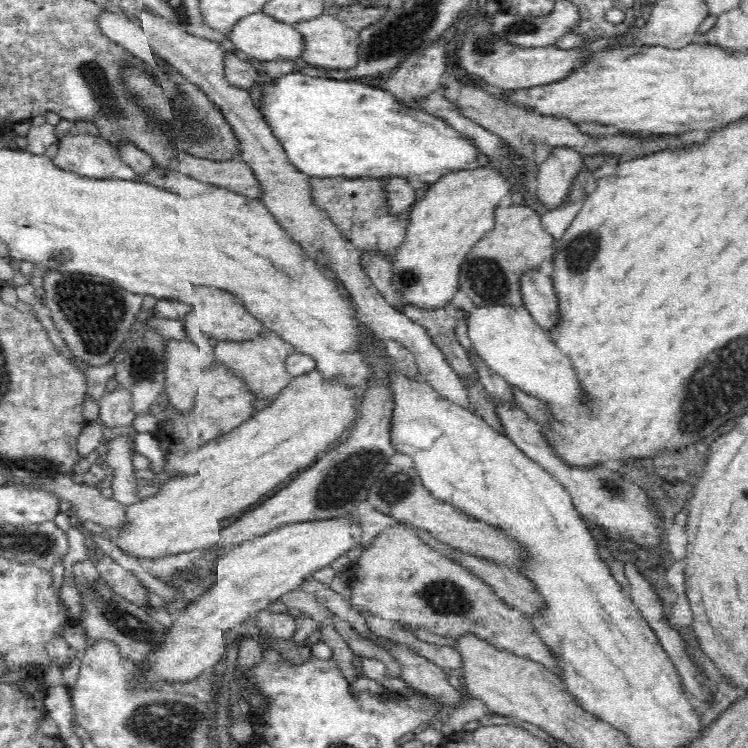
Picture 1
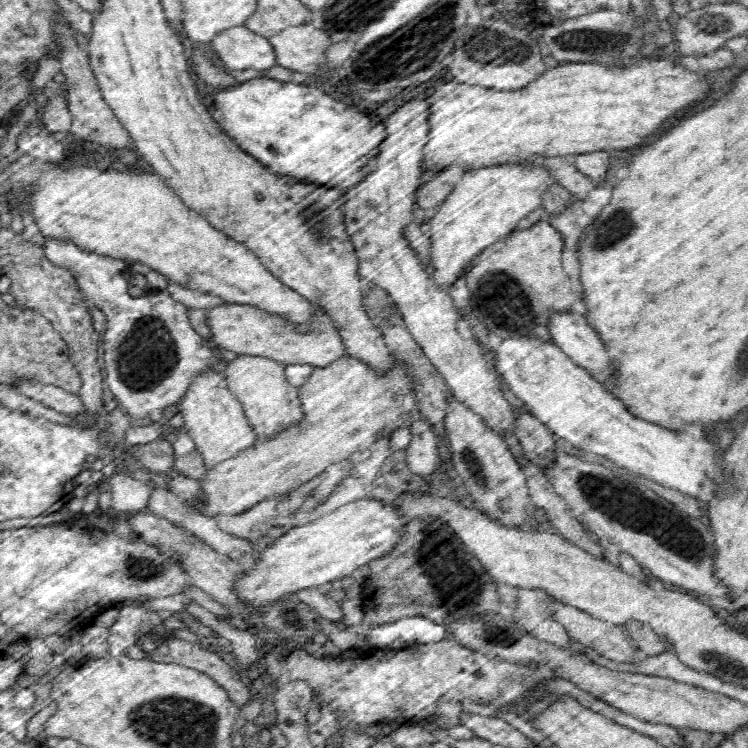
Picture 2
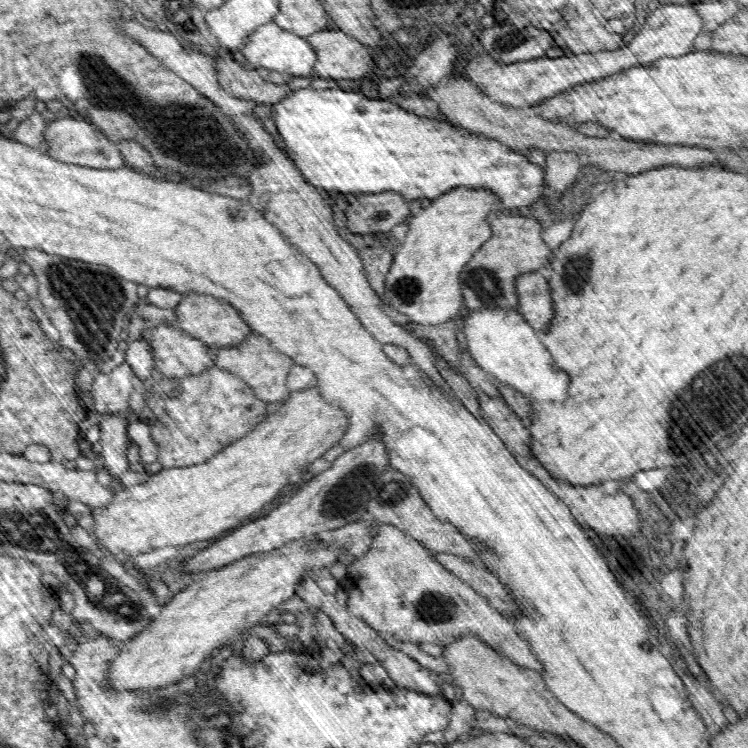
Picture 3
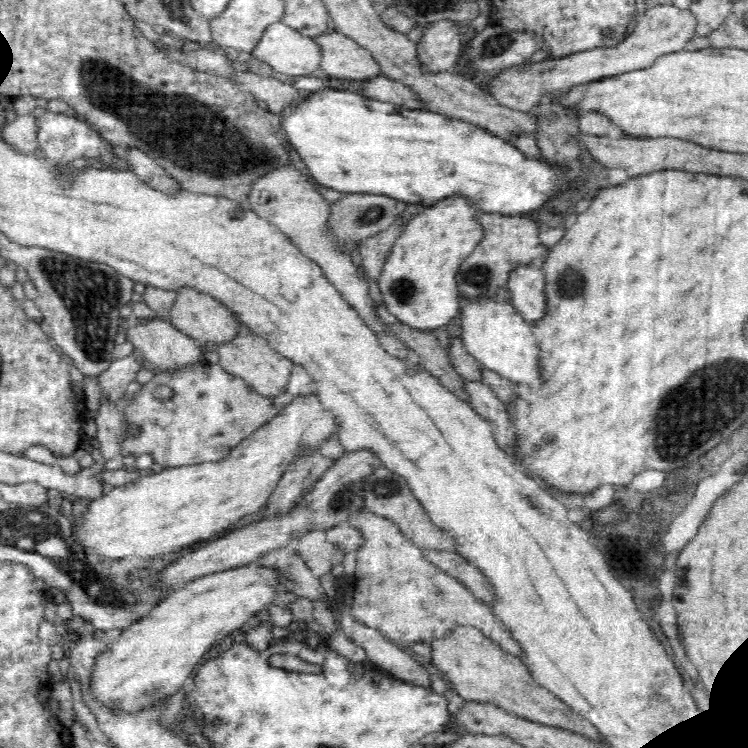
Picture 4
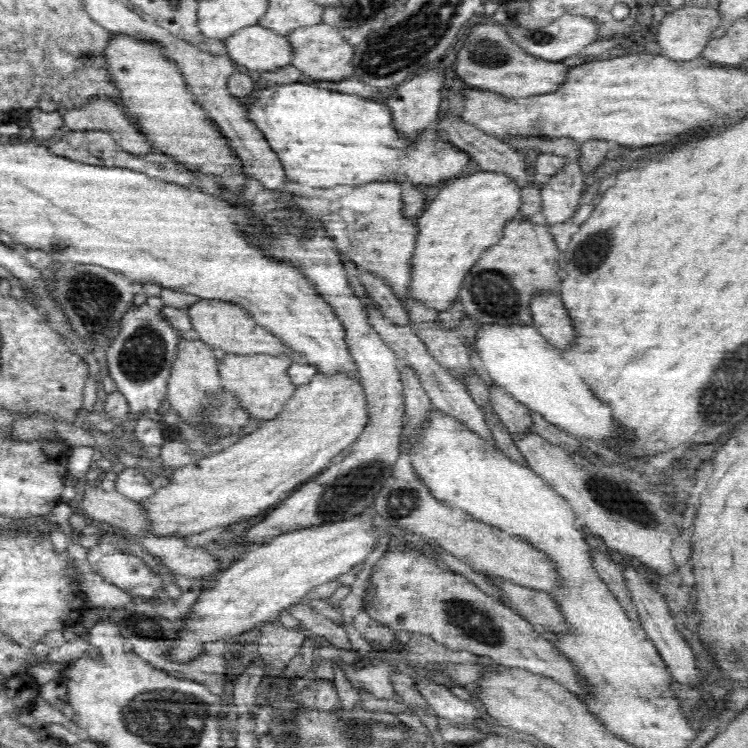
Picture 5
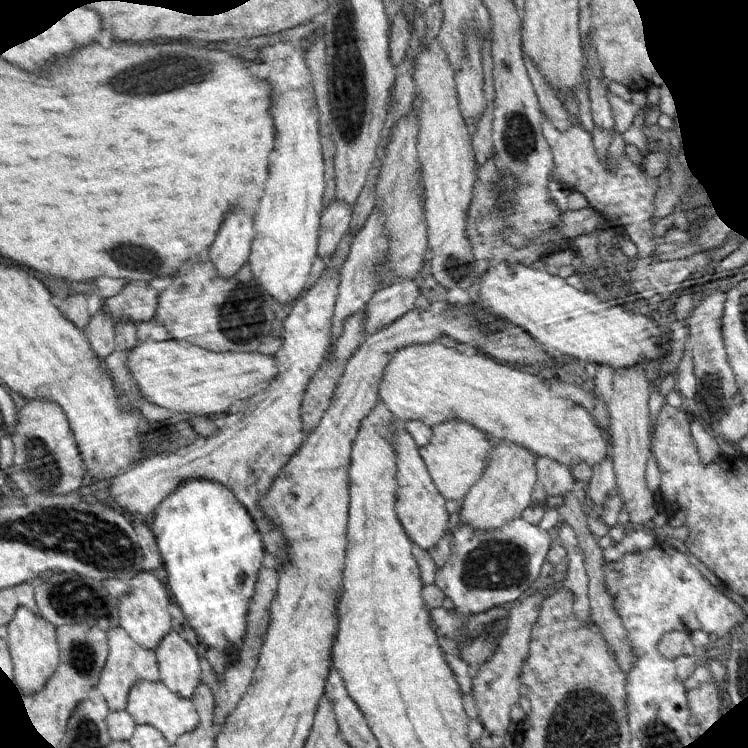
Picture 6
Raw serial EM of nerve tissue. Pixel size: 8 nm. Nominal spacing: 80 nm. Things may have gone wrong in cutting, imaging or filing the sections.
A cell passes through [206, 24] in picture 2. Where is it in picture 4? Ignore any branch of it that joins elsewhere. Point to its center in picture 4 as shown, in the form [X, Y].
[253, 9]

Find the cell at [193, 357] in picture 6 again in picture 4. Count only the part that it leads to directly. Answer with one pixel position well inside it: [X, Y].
[418, 285]

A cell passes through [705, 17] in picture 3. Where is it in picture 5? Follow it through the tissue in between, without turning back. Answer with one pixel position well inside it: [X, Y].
[740, 1]

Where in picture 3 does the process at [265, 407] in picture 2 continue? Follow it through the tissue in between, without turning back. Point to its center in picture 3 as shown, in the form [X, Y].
[255, 359]

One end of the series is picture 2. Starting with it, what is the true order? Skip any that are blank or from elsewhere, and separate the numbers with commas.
2, 6, 5, 1, 3, 4

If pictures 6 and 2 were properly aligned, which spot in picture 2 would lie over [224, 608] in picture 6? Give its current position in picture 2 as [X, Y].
[268, 119]

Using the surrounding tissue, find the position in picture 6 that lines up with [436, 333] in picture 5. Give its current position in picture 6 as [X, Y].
[305, 345]

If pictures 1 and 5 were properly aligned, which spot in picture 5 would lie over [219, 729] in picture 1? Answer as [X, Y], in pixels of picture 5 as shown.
[217, 718]

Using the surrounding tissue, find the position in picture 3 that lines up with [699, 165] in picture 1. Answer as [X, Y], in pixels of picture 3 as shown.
[701, 176]

